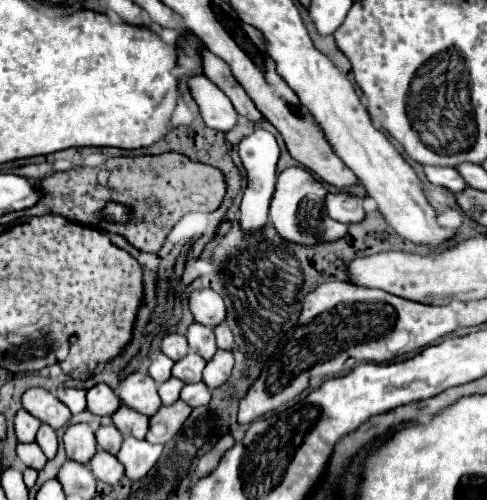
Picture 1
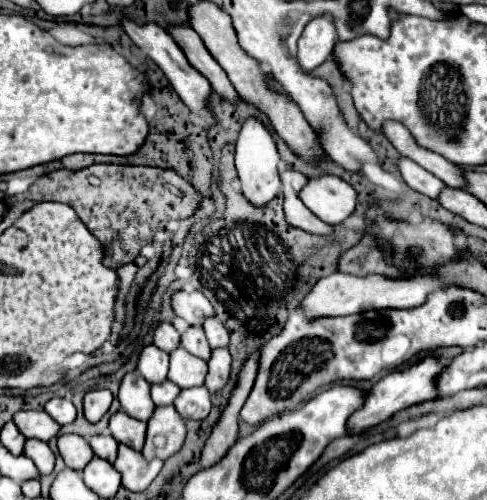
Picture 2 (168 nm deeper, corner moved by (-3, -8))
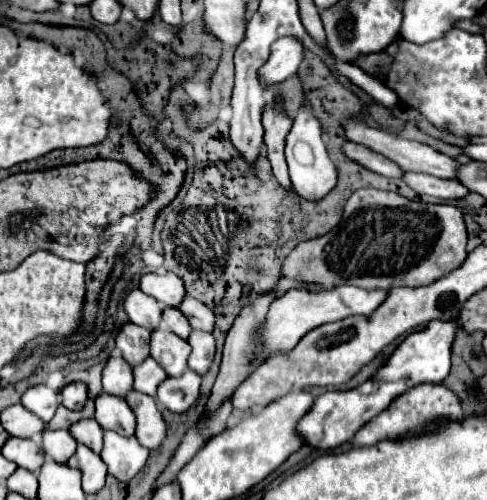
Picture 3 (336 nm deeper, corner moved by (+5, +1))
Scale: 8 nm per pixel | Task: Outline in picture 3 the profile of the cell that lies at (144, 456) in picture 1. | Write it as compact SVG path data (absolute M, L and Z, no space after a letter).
M114 431L104 433L104 449L100 457L108 465L108 473L120 481L130 481L148 459L148 449L142 447L136 437L122 437Z

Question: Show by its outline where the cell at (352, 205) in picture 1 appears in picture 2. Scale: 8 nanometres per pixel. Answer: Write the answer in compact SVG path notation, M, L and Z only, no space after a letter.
M334 174L310 178L300 190L300 200L326 224L340 224L356 208L356 190Z

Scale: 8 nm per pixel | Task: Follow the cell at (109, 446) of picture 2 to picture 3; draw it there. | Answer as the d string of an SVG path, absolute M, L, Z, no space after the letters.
M82 419L82 421L74 423L74 425L70 427L70 433L72 433L72 437L74 437L78 443L90 447L94 453L100 453L100 451L102 451L104 431L102 431L102 427L96 423L96 419Z

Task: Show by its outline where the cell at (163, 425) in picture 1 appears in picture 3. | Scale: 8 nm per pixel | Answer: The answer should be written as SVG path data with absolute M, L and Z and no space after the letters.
M130 391L126 403L136 413L136 439L148 449L158 449L166 437L166 421L156 401L144 393Z

